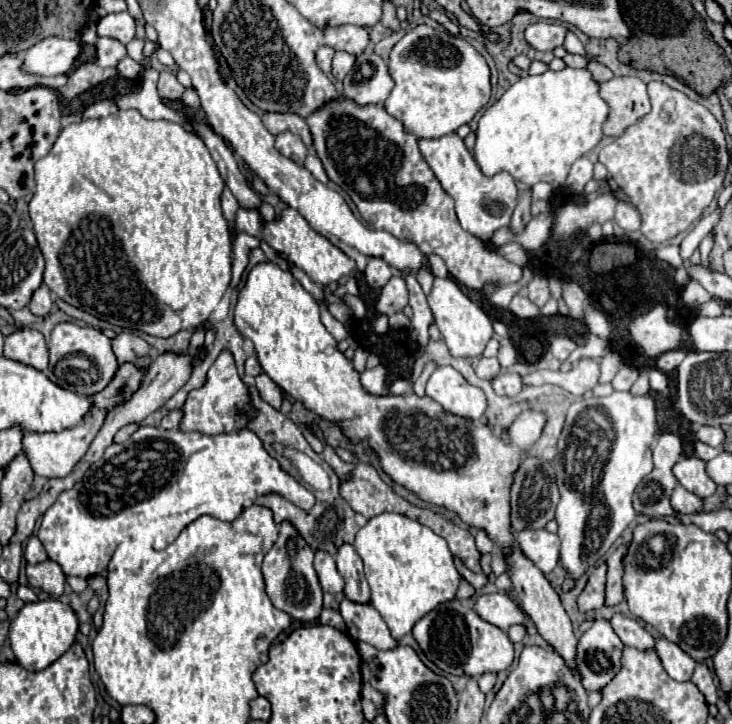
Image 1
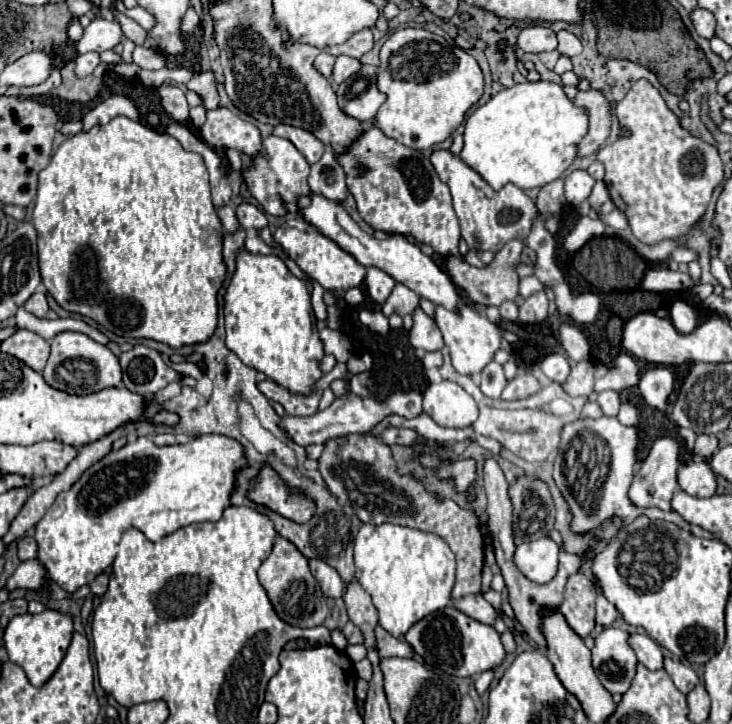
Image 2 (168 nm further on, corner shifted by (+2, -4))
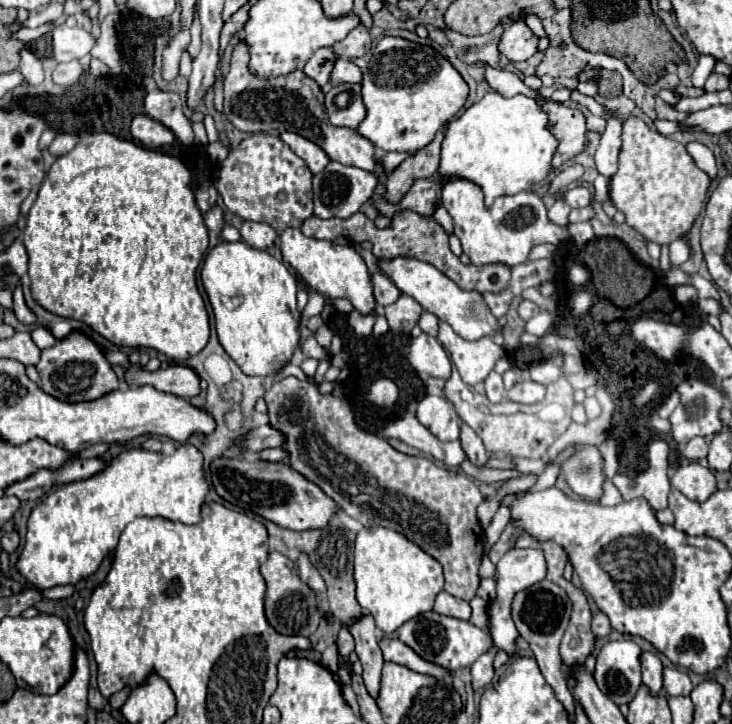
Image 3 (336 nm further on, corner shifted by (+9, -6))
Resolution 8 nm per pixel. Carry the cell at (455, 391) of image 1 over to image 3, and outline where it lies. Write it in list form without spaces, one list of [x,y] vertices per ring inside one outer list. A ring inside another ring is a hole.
[[[425,396],[417,408],[417,420],[443,442],[459,438],[459,416],[443,396]]]

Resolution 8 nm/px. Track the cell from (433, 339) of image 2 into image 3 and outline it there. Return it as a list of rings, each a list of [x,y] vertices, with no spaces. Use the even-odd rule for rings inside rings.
[[[425,332],[411,342],[407,358],[421,379],[425,379],[424,376],[430,376],[449,380],[449,376],[451,376],[449,356],[445,354],[439,340],[427,336]]]

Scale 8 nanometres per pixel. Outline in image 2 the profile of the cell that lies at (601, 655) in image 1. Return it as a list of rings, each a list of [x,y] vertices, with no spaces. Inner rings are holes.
[[[608,626],[594,640],[592,666],[602,686],[612,694],[626,692],[634,678],[636,654],[630,650],[626,638],[628,632]]]

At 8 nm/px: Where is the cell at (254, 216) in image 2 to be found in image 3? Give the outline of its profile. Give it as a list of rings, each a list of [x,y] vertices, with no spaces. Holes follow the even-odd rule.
[[[243,222],[241,226],[241,236],[243,240],[259,250],[267,250],[277,242],[277,232],[269,224],[259,224],[259,222]]]

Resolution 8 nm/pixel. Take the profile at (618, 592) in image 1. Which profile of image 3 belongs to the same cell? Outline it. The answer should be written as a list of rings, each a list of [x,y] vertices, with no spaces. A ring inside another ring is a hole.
[[[597,612],[597,614],[593,616],[593,634],[595,634],[597,638],[601,638],[601,636],[607,636],[609,632],[611,632],[611,624],[609,624],[607,616],[601,614],[601,612]]]

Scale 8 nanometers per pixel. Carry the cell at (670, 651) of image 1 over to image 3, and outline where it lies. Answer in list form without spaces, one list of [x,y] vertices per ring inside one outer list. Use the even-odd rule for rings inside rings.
[[[677,668],[663,670],[663,684],[665,684],[665,692],[669,696],[689,696],[693,690],[689,676]]]

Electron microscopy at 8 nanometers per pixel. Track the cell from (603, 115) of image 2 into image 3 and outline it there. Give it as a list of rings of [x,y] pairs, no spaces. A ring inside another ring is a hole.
[[[547,100],[543,104],[543,110],[549,118],[549,130],[559,140],[559,146],[555,150],[555,156],[551,160],[553,168],[559,168],[563,162],[579,154],[587,144],[585,134],[585,116],[579,110],[567,108],[563,104]]]

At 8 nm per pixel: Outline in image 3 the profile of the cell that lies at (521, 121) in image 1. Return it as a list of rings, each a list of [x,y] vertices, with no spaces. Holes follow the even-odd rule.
[[[499,92],[485,94],[479,102],[469,106],[463,116],[453,118],[445,126],[445,138],[441,142],[441,162],[437,174],[443,178],[463,178],[473,184],[477,184],[485,194],[485,206],[491,208],[495,198],[505,194],[519,194],[525,190],[531,190],[533,184],[539,184],[547,178],[551,170],[551,158],[557,148],[555,136],[547,130],[547,114],[541,110],[541,106],[527,96],[513,96],[503,98]]]

